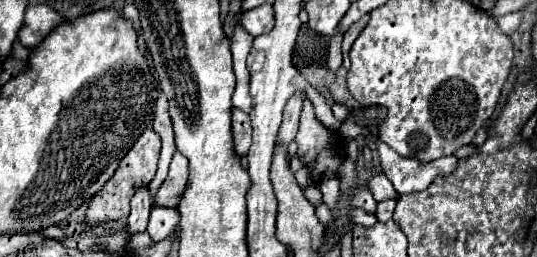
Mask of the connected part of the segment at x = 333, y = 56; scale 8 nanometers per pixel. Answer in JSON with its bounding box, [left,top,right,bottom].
[326,25,343,72]

